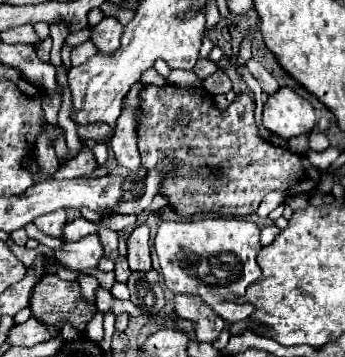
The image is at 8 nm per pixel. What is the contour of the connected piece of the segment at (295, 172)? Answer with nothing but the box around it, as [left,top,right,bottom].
[138,85,320,215]

